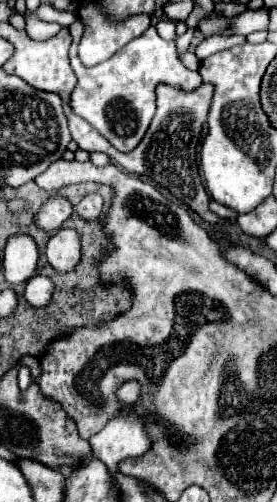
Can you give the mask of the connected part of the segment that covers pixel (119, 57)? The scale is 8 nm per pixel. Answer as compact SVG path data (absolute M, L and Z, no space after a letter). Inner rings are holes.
M77 19L69 27L69 31L73 37L73 45L69 51L71 67L79 79L69 107L75 115L89 121L121 153L129 153L141 143L155 115L155 87L159 83L175 85L181 89L197 89L197 71L189 71L179 61L177 43L161 39L153 25L143 35L129 41L121 51L117 51L117 55L95 67L85 67L77 55L77 45L85 31L85 21Z

